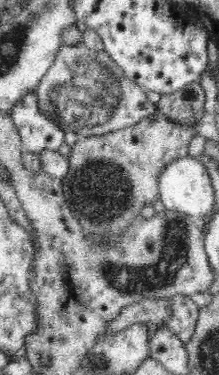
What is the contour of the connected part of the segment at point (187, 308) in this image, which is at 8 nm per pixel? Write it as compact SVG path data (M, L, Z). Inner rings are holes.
M179 294L171 296L170 299L173 302L173 317L166 324L150 324L150 340L156 329L169 327L171 332L175 333L175 336L179 336L181 342L186 345L196 329L200 308L191 300L190 295Z

